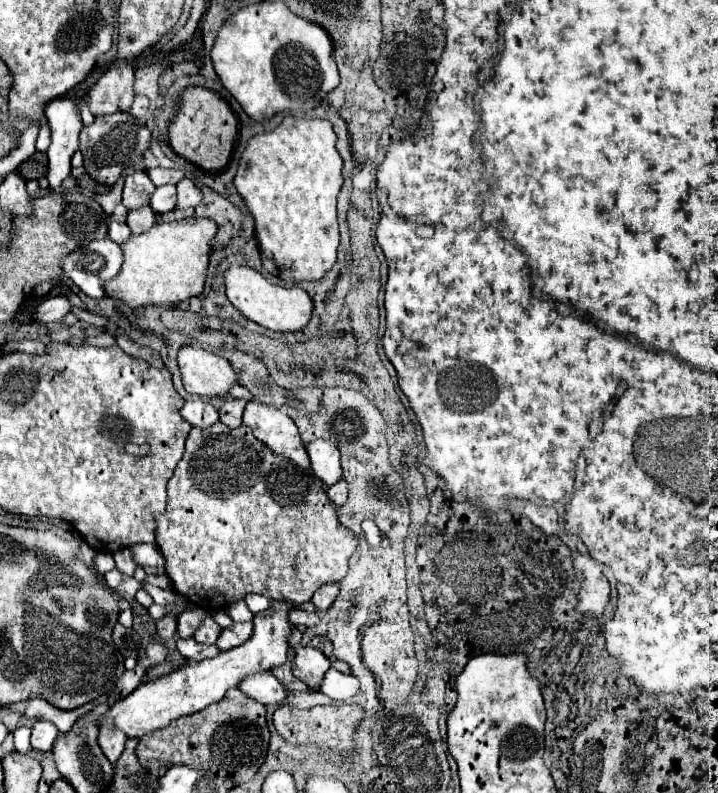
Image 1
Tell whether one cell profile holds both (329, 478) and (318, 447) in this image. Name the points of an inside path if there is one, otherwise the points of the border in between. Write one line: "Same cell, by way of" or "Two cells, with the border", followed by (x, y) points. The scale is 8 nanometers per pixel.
Same cell, by way of (323, 461)

